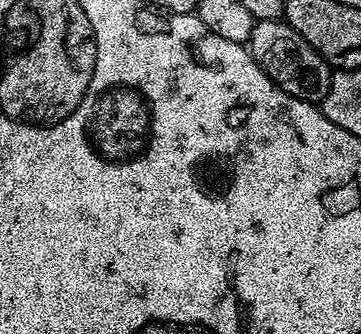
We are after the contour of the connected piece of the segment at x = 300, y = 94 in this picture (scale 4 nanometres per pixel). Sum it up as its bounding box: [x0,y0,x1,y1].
[247,20,333,105]

